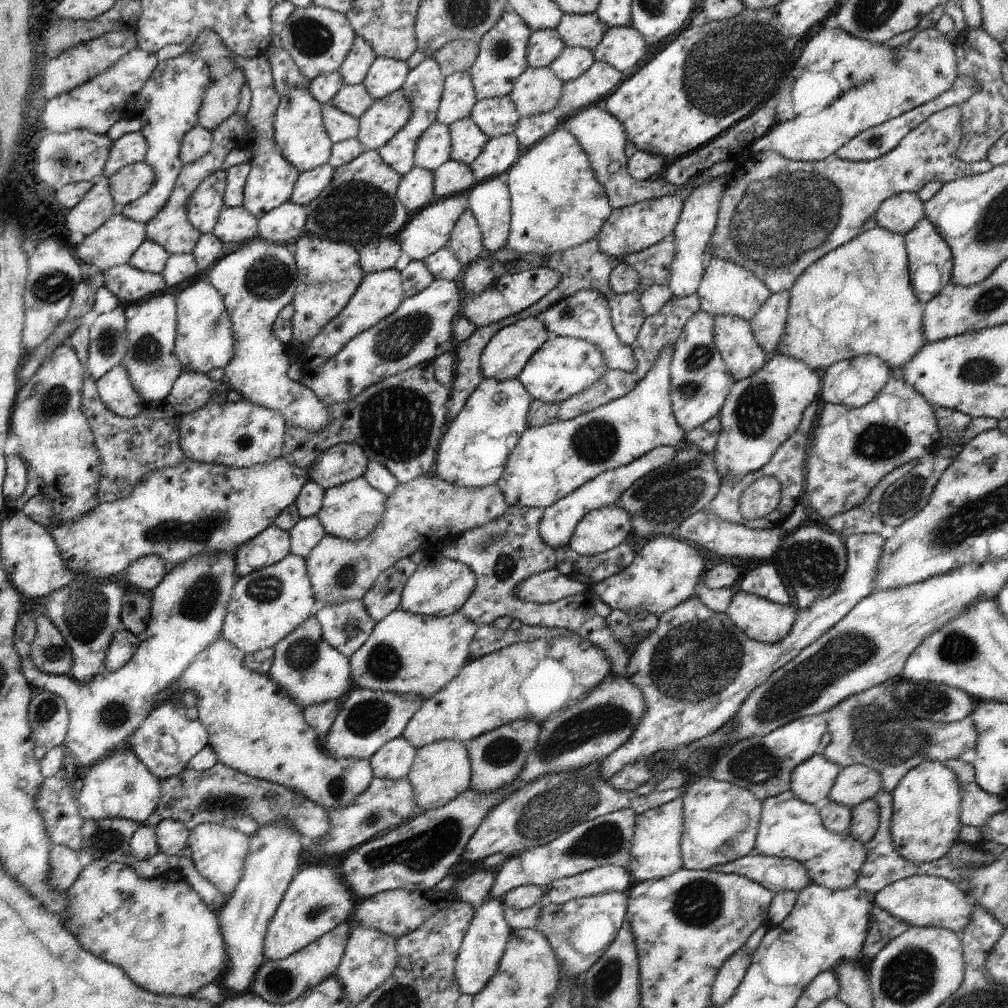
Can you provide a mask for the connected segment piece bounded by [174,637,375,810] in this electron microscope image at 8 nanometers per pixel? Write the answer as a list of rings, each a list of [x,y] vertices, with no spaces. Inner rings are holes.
[[[220,637],[206,646],[182,672],[174,685],[192,690],[198,698],[198,720],[208,732],[218,763],[254,779],[264,779],[297,791],[308,800],[336,810],[356,800],[372,782],[369,759],[334,758],[323,748],[325,736],[318,736],[306,724],[303,711],[270,676],[244,666],[245,655]]]

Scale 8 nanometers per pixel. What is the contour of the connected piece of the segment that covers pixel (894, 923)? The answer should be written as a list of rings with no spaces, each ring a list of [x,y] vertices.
[[[875,904],[874,908],[870,910],[868,932],[866,940],[864,940],[861,955],[873,959],[890,940],[898,938],[909,928],[910,926],[906,922],[894,918],[892,914],[888,914]]]

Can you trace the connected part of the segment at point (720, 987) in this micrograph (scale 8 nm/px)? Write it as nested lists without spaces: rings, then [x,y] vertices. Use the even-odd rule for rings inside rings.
[[[742,948],[732,954],[726,962],[718,969],[712,985],[711,1002],[716,1007],[724,1006],[728,1002],[744,976],[751,963],[751,955],[746,952],[746,948]]]

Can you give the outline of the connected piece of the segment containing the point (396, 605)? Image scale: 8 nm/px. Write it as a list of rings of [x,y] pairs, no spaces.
[[[402,558],[385,570],[376,579],[376,582],[368,589],[361,598],[366,612],[372,620],[380,622],[388,614],[400,609],[401,594],[406,582],[417,565],[409,558]]]

